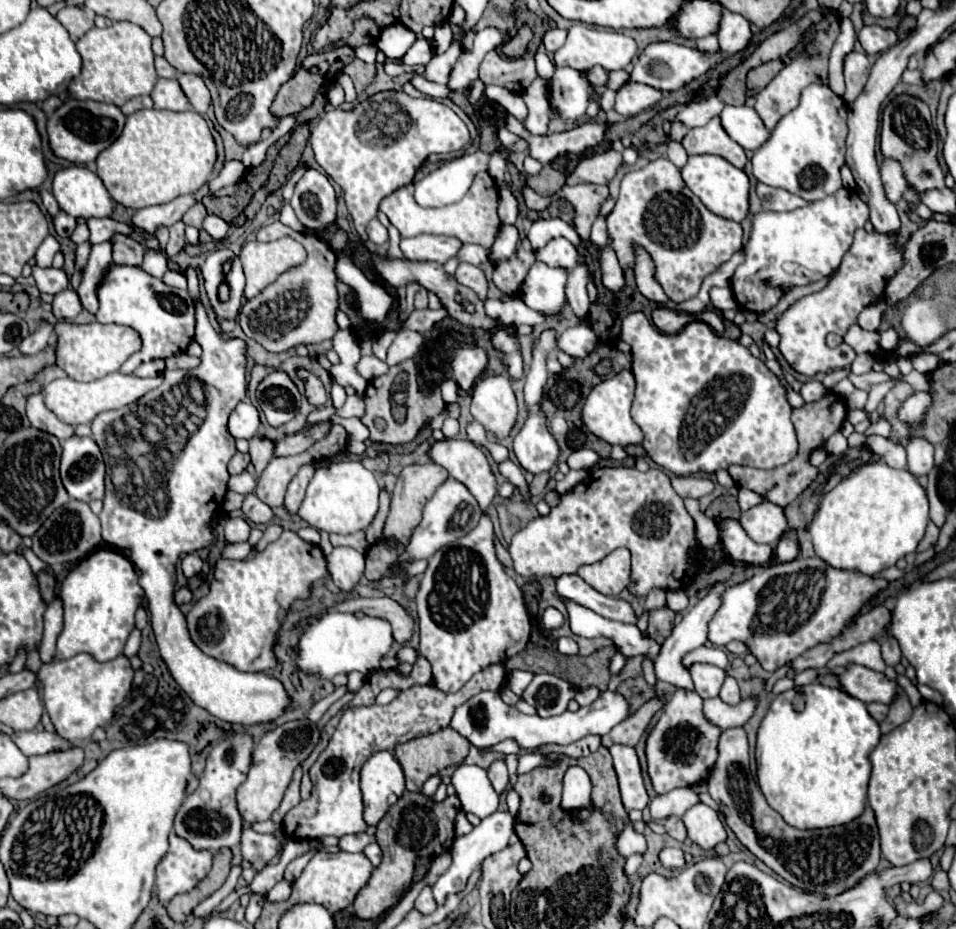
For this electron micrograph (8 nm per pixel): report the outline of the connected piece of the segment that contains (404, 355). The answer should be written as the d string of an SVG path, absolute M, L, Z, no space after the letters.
M402 329L396 339L392 341L392 345L387 352L386 363L390 367L394 365L400 365L402 361L410 359L410 357L416 357L420 353L424 345L424 337L422 333L418 331L412 331L412 329Z

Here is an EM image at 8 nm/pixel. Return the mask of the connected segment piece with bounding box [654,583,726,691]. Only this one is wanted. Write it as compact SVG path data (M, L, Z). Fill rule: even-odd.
M714 583L714 585L710 587L710 591L682 617L682 621L674 627L672 635L662 643L662 651L660 651L658 659L654 661L654 671L656 671L656 677L658 677L660 681L668 681L668 683L672 683L672 685L676 685L676 687L682 687L682 689L686 689L686 691L692 691L692 689L694 689L692 677L690 677L690 673L682 667L680 659L682 659L688 651L692 651L692 649L696 649L696 647L700 647L700 645L706 643L706 639L708 639L708 623L712 621L712 617L714 617L716 611L720 609L724 591L726 591L726 585L724 585L724 583Z

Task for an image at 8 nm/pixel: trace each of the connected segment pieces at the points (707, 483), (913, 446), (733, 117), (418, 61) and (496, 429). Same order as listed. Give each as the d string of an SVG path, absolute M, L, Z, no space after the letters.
M672 475L672 487L684 499L686 497L700 499L700 497L714 491L714 483L708 477L694 477L694 475L686 475L686 477L674 477Z
M910 437L906 441L908 471L912 475L926 475L934 467L934 445L924 437Z
M726 105L720 113L720 119L726 133L746 151L756 151L770 139L770 131L752 107Z
M422 35L416 39L416 43L408 49L408 53L404 55L402 63L404 65L424 65L428 63L432 57L432 47L430 47L430 41L424 39Z
M480 377L472 389L470 413L496 439L506 439L518 419L518 403L508 377Z

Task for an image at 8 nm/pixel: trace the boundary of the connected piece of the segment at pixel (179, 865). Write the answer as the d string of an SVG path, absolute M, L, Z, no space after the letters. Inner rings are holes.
M170 835L170 849L156 867L156 887L162 903L174 895L192 891L210 871L212 851L196 851L186 839Z

